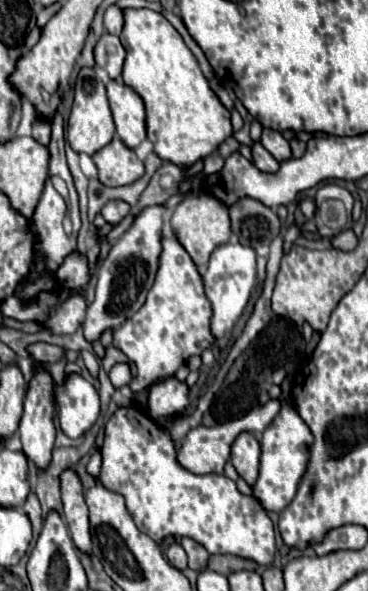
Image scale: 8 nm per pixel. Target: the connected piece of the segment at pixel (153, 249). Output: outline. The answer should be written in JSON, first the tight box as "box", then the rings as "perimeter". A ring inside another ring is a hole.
{"box":[83,206,163,342],"perimeter":[[[149,206],[137,218],[131,230],[127,230],[111,248],[109,256],[103,260],[95,286],[95,300],[87,306],[87,316],[83,322],[83,334],[87,342],[97,342],[105,330],[119,328],[129,316],[133,316],[147,298],[153,286],[159,254],[161,254],[161,212],[163,206]]]}

